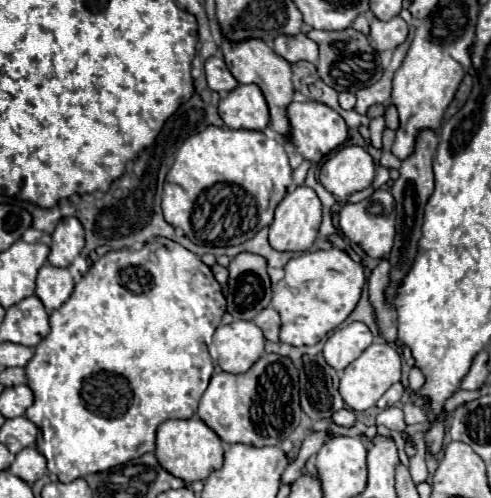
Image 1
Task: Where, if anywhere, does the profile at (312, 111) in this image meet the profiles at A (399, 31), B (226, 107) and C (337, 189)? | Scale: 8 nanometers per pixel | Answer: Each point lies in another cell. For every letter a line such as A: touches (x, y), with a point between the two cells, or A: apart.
A: apart
B: apart
C: touches (334, 150)

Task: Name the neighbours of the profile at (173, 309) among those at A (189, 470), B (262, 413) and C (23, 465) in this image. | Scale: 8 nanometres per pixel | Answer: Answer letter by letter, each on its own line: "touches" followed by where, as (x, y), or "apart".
A: touches (164, 421)
B: touches (204, 392)
C: touches (44, 457)

